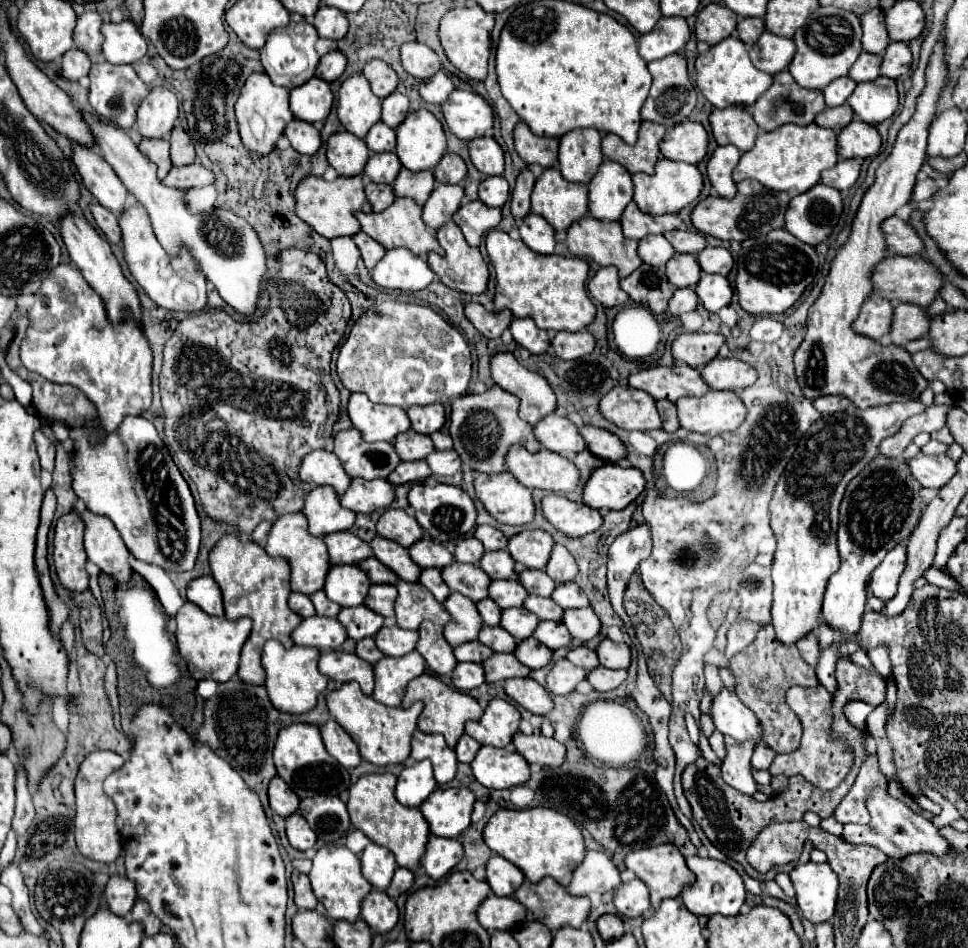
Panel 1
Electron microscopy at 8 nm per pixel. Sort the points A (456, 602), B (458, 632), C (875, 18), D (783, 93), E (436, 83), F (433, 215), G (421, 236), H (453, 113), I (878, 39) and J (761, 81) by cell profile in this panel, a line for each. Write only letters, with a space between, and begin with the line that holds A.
A B
C I
D
E
F
G
H
J

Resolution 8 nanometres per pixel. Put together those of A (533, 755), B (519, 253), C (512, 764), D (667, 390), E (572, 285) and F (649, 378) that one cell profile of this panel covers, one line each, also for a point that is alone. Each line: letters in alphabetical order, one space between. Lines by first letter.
A
B E
C
D F

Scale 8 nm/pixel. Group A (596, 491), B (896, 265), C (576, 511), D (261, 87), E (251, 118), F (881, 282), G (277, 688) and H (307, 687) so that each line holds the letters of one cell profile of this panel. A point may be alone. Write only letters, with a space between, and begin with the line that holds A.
A
B F
C
D E
G H

